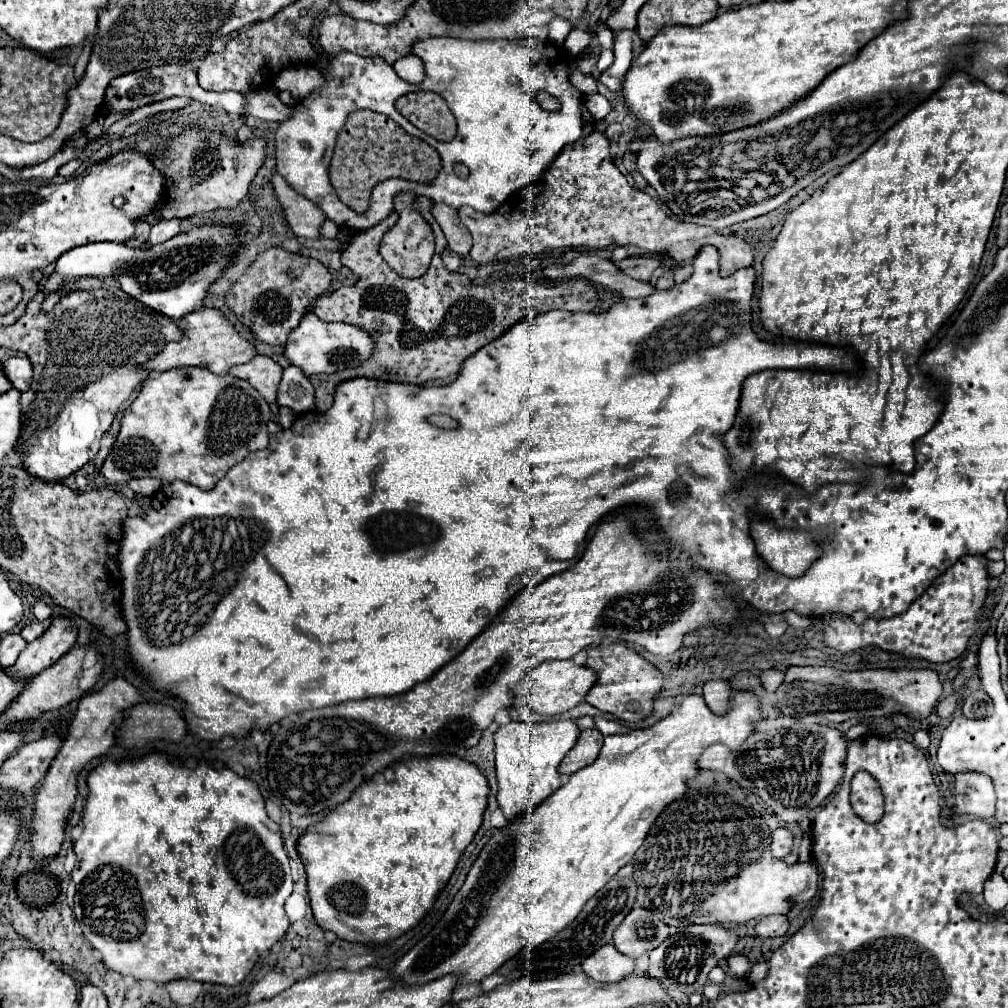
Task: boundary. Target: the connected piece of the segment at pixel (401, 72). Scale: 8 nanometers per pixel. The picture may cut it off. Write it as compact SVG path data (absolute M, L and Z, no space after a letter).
M408 54L400 58L398 62L394 62L394 70L402 80L412 82L412 84L418 84L424 78L424 64L414 54Z

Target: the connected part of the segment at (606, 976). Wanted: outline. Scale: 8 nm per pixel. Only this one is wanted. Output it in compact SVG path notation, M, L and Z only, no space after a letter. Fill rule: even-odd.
M606 944L584 960L582 970L596 982L620 982L634 972L634 960L616 952L612 944Z

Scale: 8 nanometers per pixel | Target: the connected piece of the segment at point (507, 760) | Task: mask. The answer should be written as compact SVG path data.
M554 720L540 724L508 722L494 734L496 740L496 776L498 776L498 806L506 820L514 820L520 814L528 814L548 798L556 786L562 784L558 764L572 750L578 728L574 720Z

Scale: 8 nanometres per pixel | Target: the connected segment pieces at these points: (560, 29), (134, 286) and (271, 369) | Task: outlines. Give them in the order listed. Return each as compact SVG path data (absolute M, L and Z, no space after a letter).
M562 18L552 20L552 22L548 24L548 28L550 28L550 36L548 36L548 38L550 38L554 44L558 44L558 46L564 44L566 36L568 36L570 30L572 30L572 26L568 26L568 22L562 20Z
M200 226L192 228L186 234L178 234L162 244L152 246L150 250L128 248L116 242L96 242L80 248L68 250L56 262L56 274L44 288L44 294L50 294L64 282L76 280L80 276L96 276L106 278L114 276L120 282L120 288L160 312L172 320L180 320L184 314L202 306L210 284L222 276L224 268L228 266L230 256L238 250L238 234L230 226Z
M254 356L250 362L228 370L232 376L250 382L262 396L272 404L276 400L278 384L282 378L282 368L268 356Z

